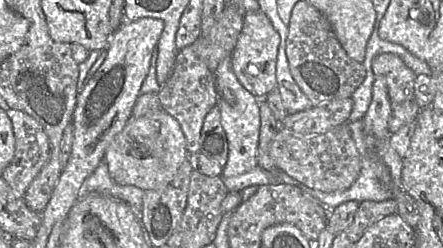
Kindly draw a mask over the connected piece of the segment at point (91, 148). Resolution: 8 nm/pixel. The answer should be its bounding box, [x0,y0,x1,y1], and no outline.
[42,18,164,228]

